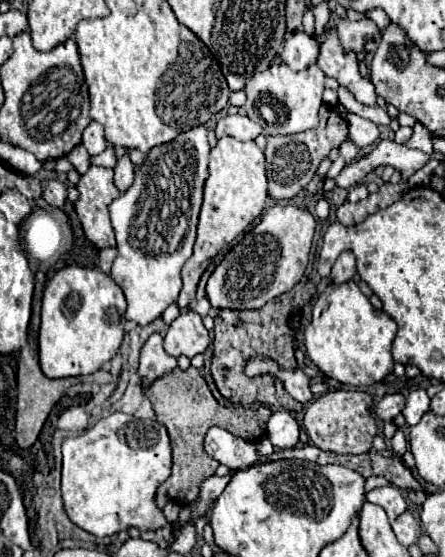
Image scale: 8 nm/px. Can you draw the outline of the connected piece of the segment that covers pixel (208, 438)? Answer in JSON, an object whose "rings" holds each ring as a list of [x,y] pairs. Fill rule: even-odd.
{"rings":[[[211,427],[205,435],[205,453],[227,465],[231,471],[247,469],[257,463],[257,449],[251,441],[231,435],[221,427]]]}

